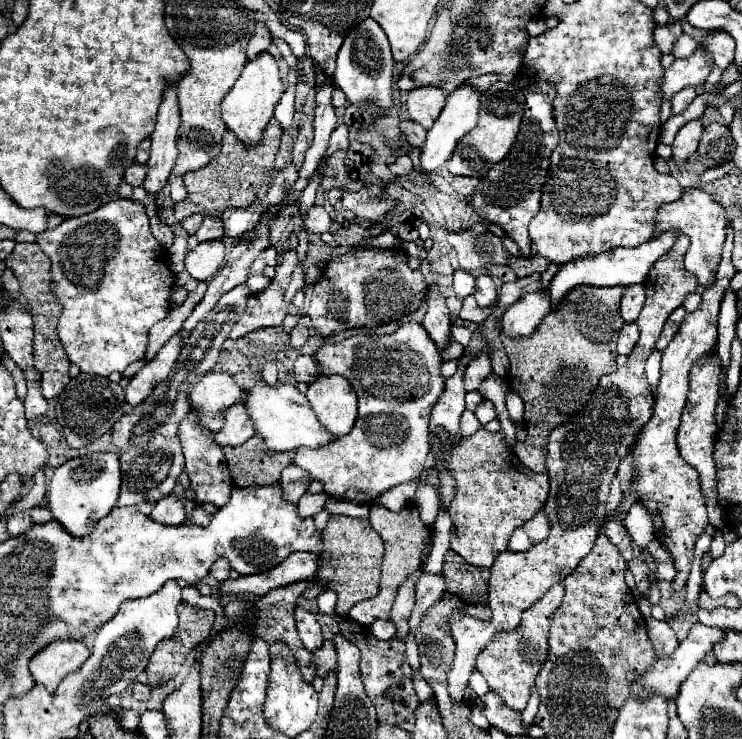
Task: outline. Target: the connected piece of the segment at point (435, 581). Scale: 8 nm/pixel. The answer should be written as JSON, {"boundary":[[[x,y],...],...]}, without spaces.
{"boundary":[[[423,573],[417,581],[415,591],[417,591],[417,601],[409,619],[409,633],[417,631],[417,625],[421,623],[421,617],[425,615],[425,611],[445,595],[445,581],[441,575]]]}

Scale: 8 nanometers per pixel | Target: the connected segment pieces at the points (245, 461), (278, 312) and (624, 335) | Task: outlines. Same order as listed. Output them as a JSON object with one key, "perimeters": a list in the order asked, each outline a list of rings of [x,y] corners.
{"perimeters":[[[[257,435],[239,447],[225,447],[223,453],[231,471],[231,479],[237,487],[279,483],[281,471],[291,465],[295,455],[295,451],[265,451],[265,445]]],[[[295,250],[285,251],[281,263],[277,264],[277,275],[271,279],[265,291],[253,293],[247,299],[245,311],[239,315],[239,321],[233,323],[229,337],[239,339],[245,333],[263,327],[277,327],[281,325],[288,312],[288,305],[284,301],[284,294],[291,280],[296,265],[298,265]]],[[[625,323],[621,333],[619,333],[619,341],[617,341],[617,353],[621,355],[629,355],[635,347],[639,339],[639,329],[637,329],[637,323]]]]}

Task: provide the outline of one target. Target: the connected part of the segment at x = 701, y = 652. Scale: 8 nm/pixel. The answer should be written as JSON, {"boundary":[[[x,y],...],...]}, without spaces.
{"boundary":[[[695,623],[695,625],[691,627],[689,635],[679,643],[677,651],[671,653],[671,655],[665,657],[665,659],[655,661],[655,665],[653,665],[649,671],[645,671],[645,675],[643,675],[641,679],[637,679],[637,681],[633,683],[633,687],[637,687],[637,691],[641,691],[641,687],[643,687],[643,691],[659,691],[659,693],[665,695],[667,699],[673,699],[673,697],[679,693],[679,687],[681,687],[681,683],[685,681],[685,677],[687,677],[699,663],[703,663],[705,655],[707,655],[709,651],[713,651],[713,645],[719,643],[721,639],[725,639],[725,631],[723,631],[723,629],[719,629],[719,627],[709,627],[709,625],[703,625],[703,623]]]}

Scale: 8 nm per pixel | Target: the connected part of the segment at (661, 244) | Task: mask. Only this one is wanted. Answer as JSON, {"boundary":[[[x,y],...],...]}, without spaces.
{"boundary":[[[665,231],[661,235],[657,235],[655,239],[649,239],[633,249],[609,249],[605,253],[599,253],[599,255],[593,255],[593,257],[583,257],[583,259],[575,259],[571,263],[565,263],[561,265],[561,269],[557,271],[557,275],[553,277],[553,283],[551,283],[551,299],[553,299],[553,307],[561,301],[561,297],[571,291],[573,287],[577,285],[597,285],[597,287],[613,287],[613,285],[623,285],[623,287],[629,287],[629,285],[635,285],[635,283],[643,283],[647,279],[647,273],[651,269],[651,265],[669,251],[669,247],[673,247],[673,243],[677,241],[679,237],[679,231]]]}

